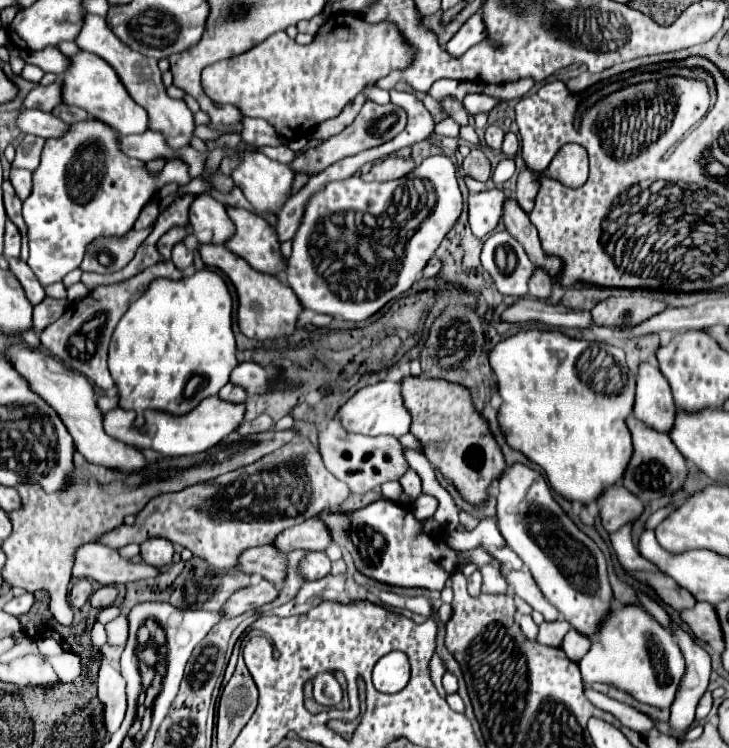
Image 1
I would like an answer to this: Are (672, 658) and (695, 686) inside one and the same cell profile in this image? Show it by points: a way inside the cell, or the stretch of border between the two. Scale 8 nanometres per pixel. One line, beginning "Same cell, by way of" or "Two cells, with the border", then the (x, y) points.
Two cells, with the border (670, 709), (675, 692), (686, 670), (683, 653), (677, 642), (675, 642), (671, 631)

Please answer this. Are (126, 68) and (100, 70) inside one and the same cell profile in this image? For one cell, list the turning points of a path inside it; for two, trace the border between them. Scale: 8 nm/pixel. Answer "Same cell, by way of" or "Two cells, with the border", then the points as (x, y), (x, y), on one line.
Two cells, with the border (80, 51), (97, 54), (99, 58), (105, 60), (115, 70), (119, 80), (127, 89), (129, 96), (147, 111), (148, 129)

